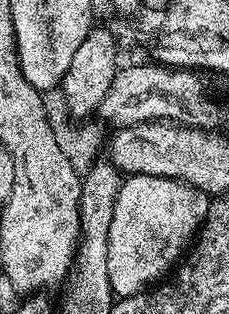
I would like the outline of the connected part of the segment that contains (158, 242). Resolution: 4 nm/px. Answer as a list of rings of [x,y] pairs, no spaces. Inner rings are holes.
[[[126,175],[115,198],[111,230],[107,234],[107,274],[111,278],[114,297],[134,296],[136,292],[146,291],[150,286],[156,285],[194,243],[201,225],[205,223],[210,203],[211,198],[207,193],[185,184],[182,180],[162,176]]]

